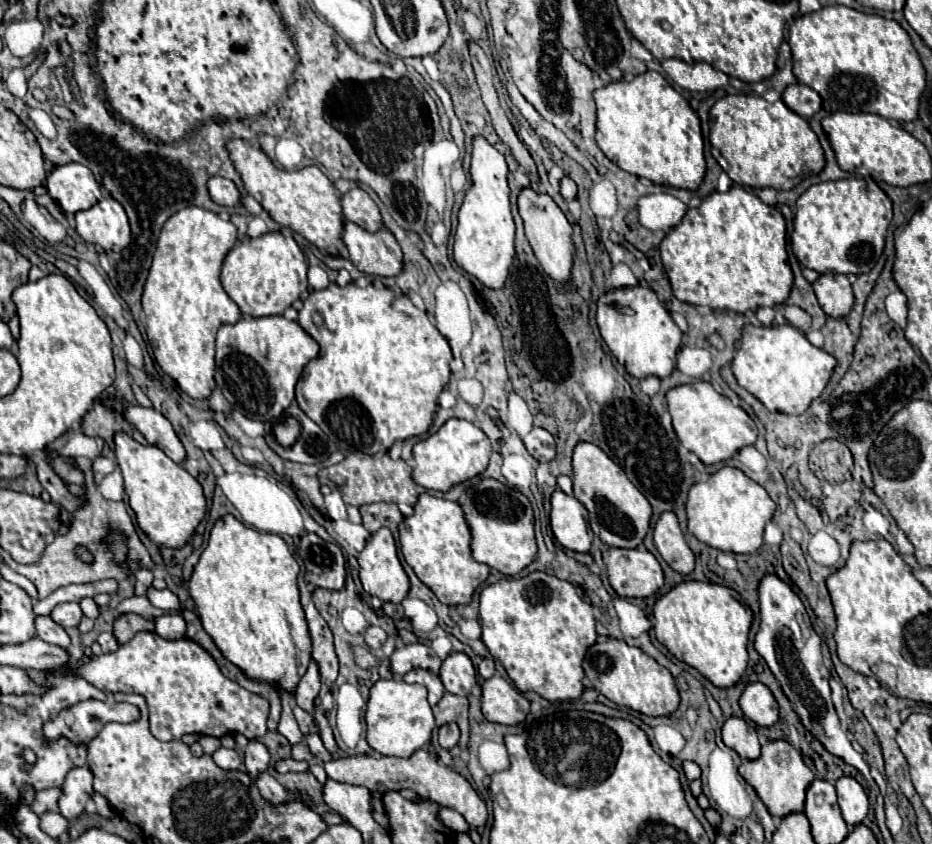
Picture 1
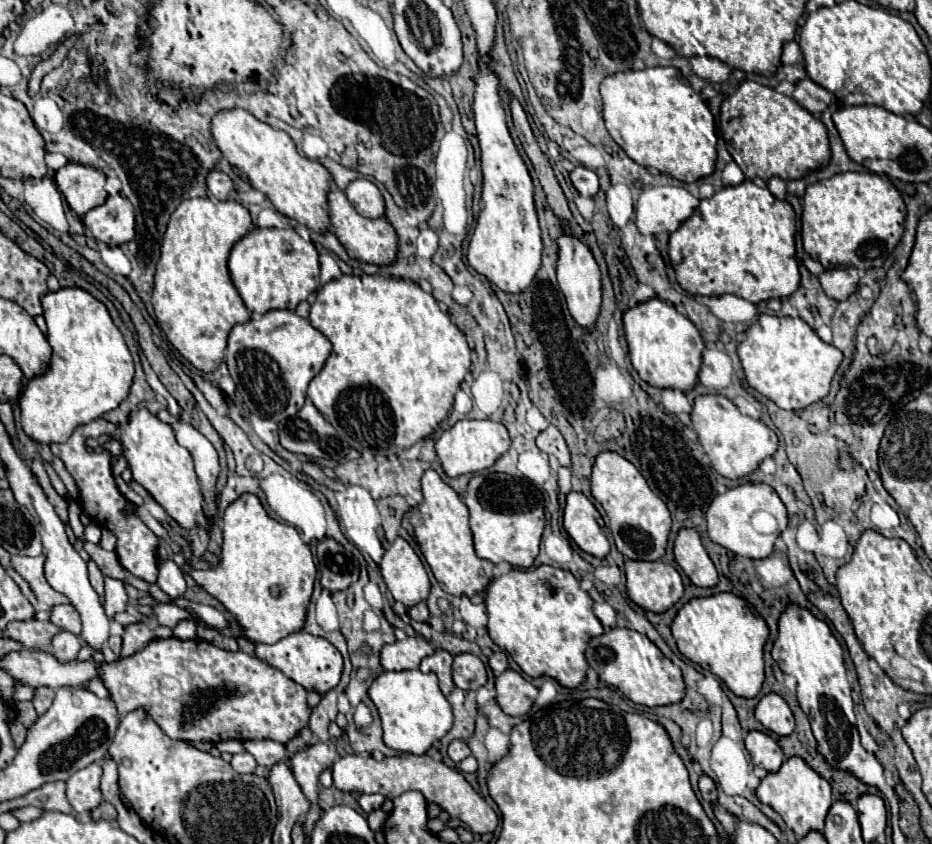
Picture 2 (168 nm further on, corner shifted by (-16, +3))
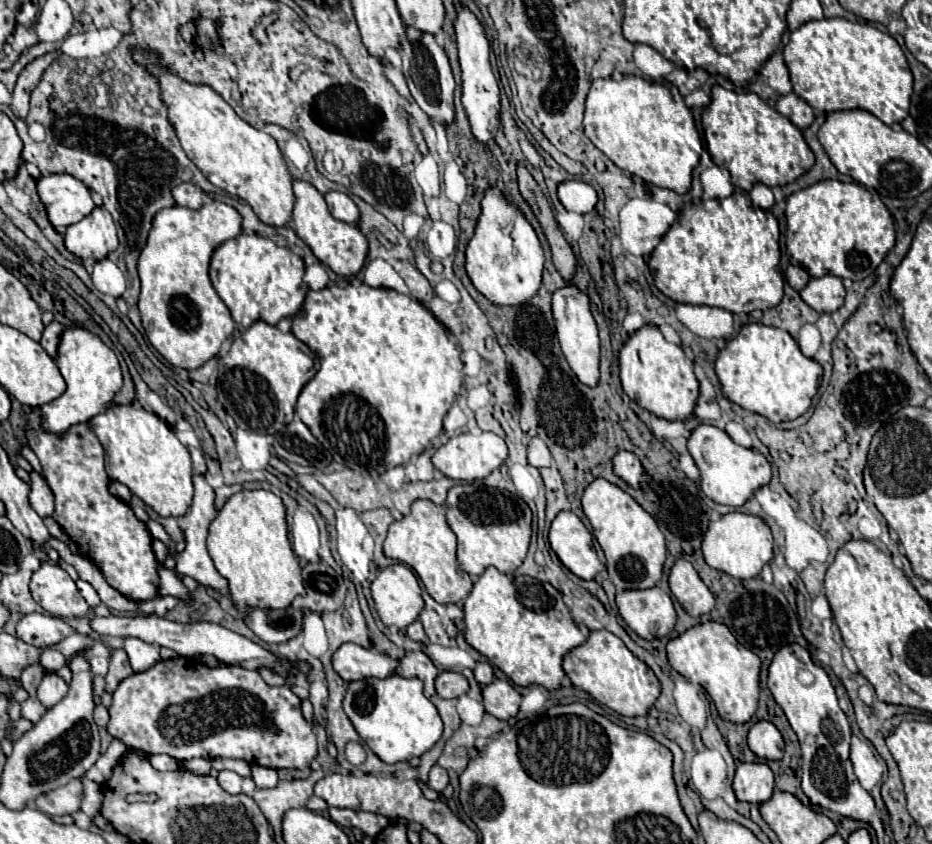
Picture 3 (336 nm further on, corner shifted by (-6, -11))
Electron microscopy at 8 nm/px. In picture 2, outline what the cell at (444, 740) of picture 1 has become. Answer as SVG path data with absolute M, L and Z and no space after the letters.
M454 740L454 742L450 742L450 746L448 746L448 756L452 758L452 762L460 762L460 760L464 760L466 756L470 756L470 748L468 748L468 744L464 742L464 740Z

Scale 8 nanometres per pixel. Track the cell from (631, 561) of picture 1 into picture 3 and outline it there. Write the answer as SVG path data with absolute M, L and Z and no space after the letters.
M658 586L646 592L618 592L616 606L622 620L644 640L666 638L674 630L674 604Z

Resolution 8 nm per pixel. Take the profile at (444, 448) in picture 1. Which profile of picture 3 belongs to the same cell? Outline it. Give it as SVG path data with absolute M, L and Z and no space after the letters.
M468 432L452 436L432 458L432 464L442 470L448 478L454 480L478 480L486 478L490 472L494 472L504 460L508 458L508 446L506 442L492 434L492 432Z

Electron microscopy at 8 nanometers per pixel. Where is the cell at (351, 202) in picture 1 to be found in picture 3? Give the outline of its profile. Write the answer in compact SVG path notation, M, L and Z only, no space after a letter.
M326 192L324 194L324 200L328 204L330 214L336 220L342 220L342 222L358 222L360 212L358 212L356 204L350 200L348 194L344 194L344 192Z

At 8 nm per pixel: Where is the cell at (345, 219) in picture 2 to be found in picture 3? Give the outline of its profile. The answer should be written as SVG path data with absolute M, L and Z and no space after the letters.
M292 180L292 190L294 190L294 208L292 208L292 222L294 230L300 236L300 240L314 252L314 256L330 266L336 274L340 276L354 276L360 272L366 260L368 244L366 236L358 232L356 224L346 224L340 220L334 220L326 208L324 196L304 180Z

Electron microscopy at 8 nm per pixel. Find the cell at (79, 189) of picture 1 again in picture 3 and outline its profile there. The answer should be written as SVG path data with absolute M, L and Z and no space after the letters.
M46 174L36 182L36 190L50 224L60 234L96 208L90 190L70 174Z

